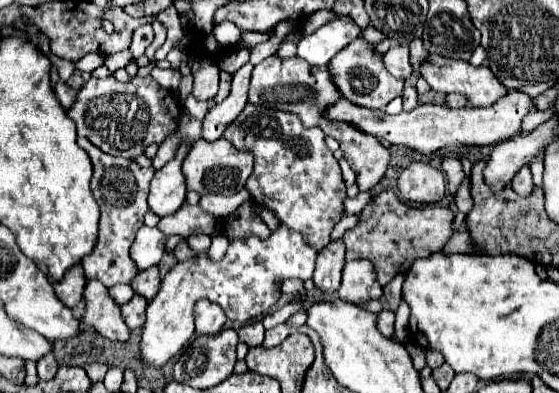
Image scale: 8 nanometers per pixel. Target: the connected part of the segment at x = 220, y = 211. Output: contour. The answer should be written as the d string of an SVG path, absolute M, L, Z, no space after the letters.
M242 190L234 196L204 194L199 200L199 206L216 218L225 218L236 211L236 206L240 206L240 202L244 202L244 198L250 198L248 190Z

